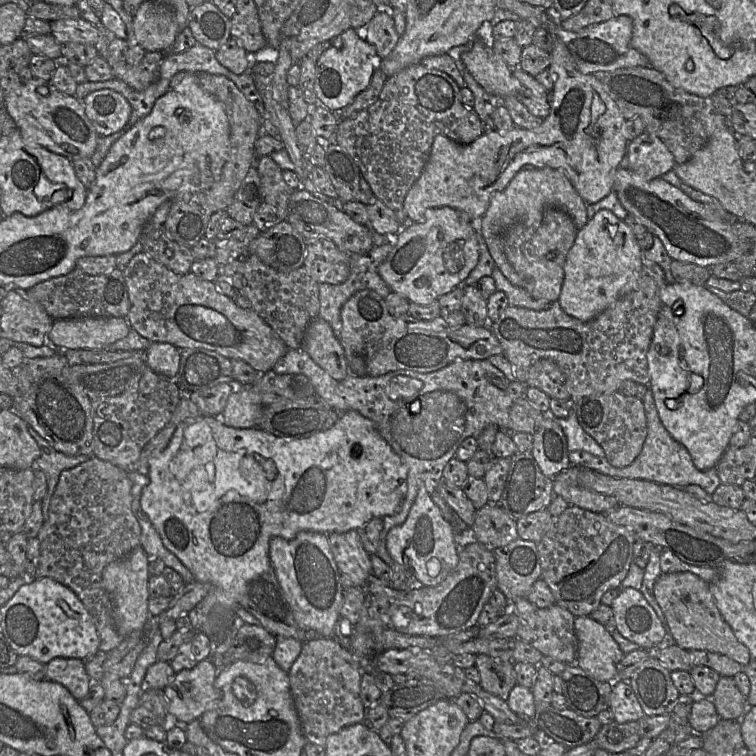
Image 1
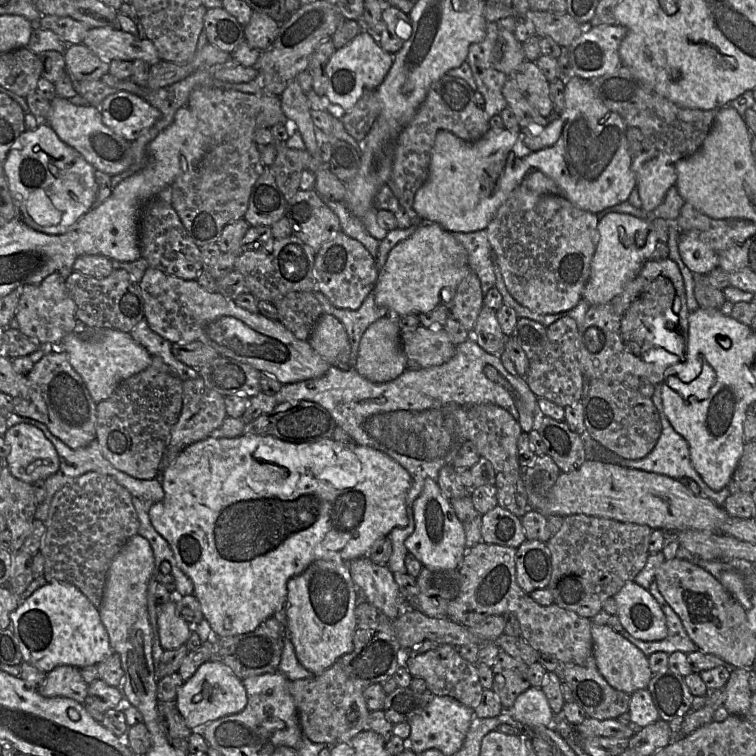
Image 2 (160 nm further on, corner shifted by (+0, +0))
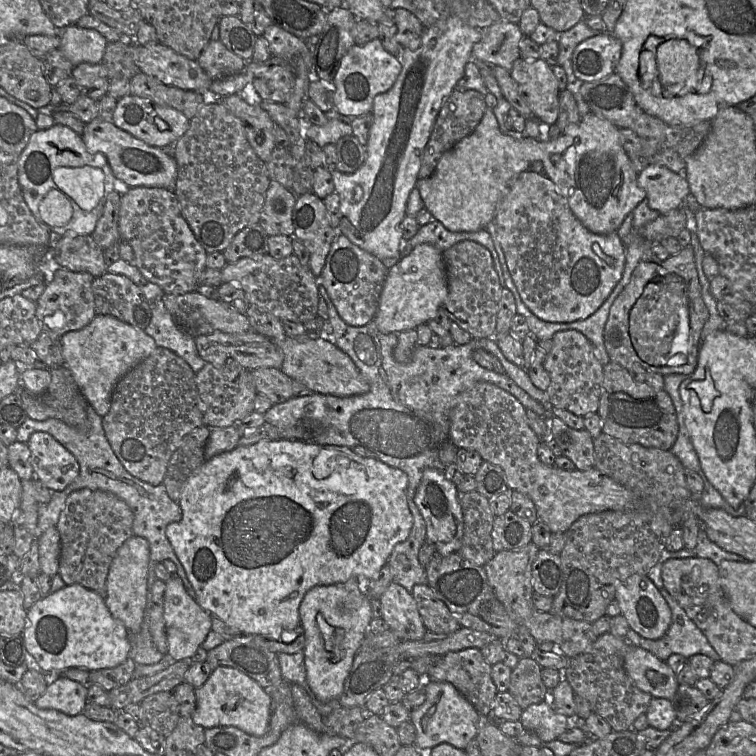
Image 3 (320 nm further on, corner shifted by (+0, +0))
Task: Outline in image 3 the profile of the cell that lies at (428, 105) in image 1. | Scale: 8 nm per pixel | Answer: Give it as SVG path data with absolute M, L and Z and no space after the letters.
M455 88L452 91L438 113L429 141L424 149L418 179L424 179L432 175L441 156L476 129L485 109L484 96L480 92L464 88Z

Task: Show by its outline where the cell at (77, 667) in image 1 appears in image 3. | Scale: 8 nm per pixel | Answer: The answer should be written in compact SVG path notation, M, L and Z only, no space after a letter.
M53 675L45 693L35 705L40 709L52 709L69 716L81 714L87 702L87 685L63 676Z

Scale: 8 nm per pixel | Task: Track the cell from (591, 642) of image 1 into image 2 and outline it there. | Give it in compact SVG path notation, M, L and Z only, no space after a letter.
M592 623L591 635L593 656L597 669L610 686L628 694L647 688L653 675L649 667L648 656L620 633L614 631L608 624L597 625Z

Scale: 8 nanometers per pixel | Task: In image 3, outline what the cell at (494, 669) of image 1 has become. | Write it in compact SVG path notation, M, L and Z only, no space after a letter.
M521 657L512 669L508 693L522 710L532 704L549 700L549 690L541 679L540 665L530 657Z

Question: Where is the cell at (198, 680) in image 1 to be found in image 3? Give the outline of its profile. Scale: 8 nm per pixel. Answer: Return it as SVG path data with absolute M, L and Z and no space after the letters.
M217 667L208 680L195 689L196 708L192 721L204 729L233 726L254 736L263 736L269 729L272 697L255 680L236 668Z

